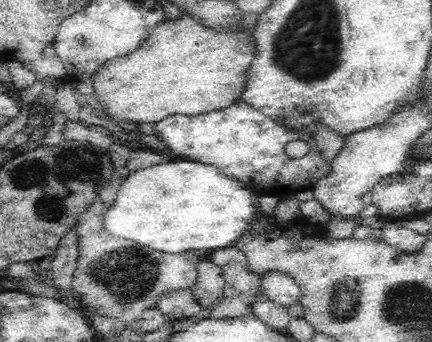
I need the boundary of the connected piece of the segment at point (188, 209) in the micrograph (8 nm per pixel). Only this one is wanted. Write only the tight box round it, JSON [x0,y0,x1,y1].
[101,160,258,254]

